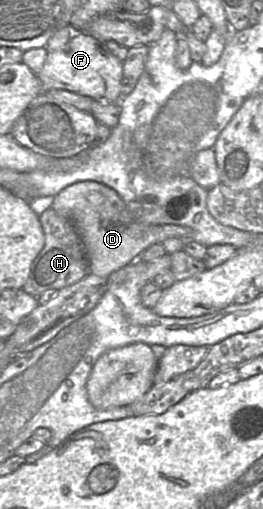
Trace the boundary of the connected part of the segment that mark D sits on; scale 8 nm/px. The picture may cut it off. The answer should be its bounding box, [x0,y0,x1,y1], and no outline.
[53,181,193,277]

